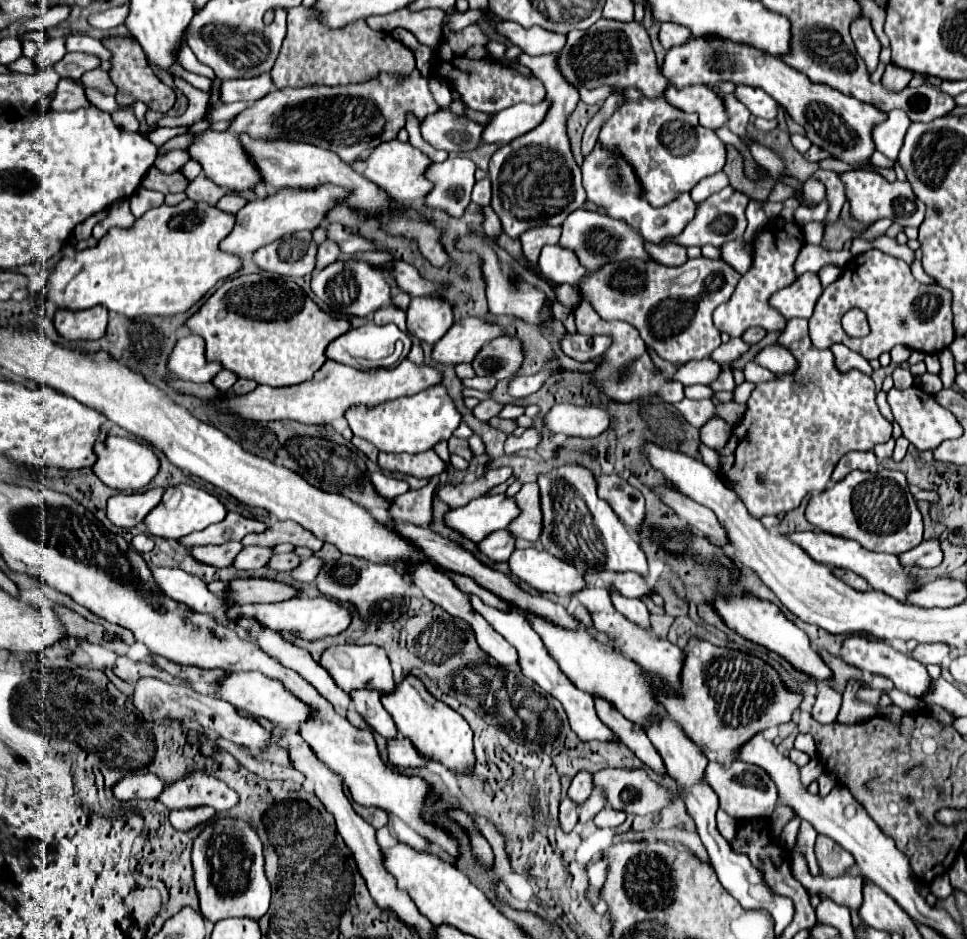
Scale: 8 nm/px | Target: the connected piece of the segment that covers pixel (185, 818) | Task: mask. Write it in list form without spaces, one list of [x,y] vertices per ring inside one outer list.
[[[199,806],[199,808],[183,808],[183,810],[173,810],[171,812],[171,826],[175,830],[191,830],[201,822],[207,822],[215,816],[213,808]]]

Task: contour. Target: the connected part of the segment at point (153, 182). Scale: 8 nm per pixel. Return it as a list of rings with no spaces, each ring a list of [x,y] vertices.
[[[149,168],[149,172],[143,178],[143,188],[147,190],[157,190],[161,194],[177,194],[177,192],[185,192],[187,188],[187,180],[181,172],[173,172],[173,174],[163,174],[157,168]]]

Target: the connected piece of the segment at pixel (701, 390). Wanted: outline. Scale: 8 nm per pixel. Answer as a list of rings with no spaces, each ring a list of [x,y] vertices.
[[[687,386],[685,388],[685,396],[687,398],[711,398],[715,392],[709,386]]]

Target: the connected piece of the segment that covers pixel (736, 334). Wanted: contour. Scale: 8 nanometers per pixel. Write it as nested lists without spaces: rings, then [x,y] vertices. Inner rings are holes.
[[[769,218],[767,226],[763,226],[763,230],[759,230],[753,238],[753,264],[749,268],[747,274],[741,276],[733,296],[729,298],[729,302],[721,304],[715,314],[713,314],[713,322],[715,326],[729,334],[731,338],[741,338],[743,332],[751,326],[761,326],[767,332],[783,332],[783,326],[787,324],[785,316],[779,314],[779,310],[775,310],[769,304],[769,298],[781,290],[787,288],[795,282],[797,274],[795,274],[795,260],[799,256],[799,248],[803,248],[805,238],[803,238],[803,230],[799,224],[795,222],[787,222],[783,218]]]

